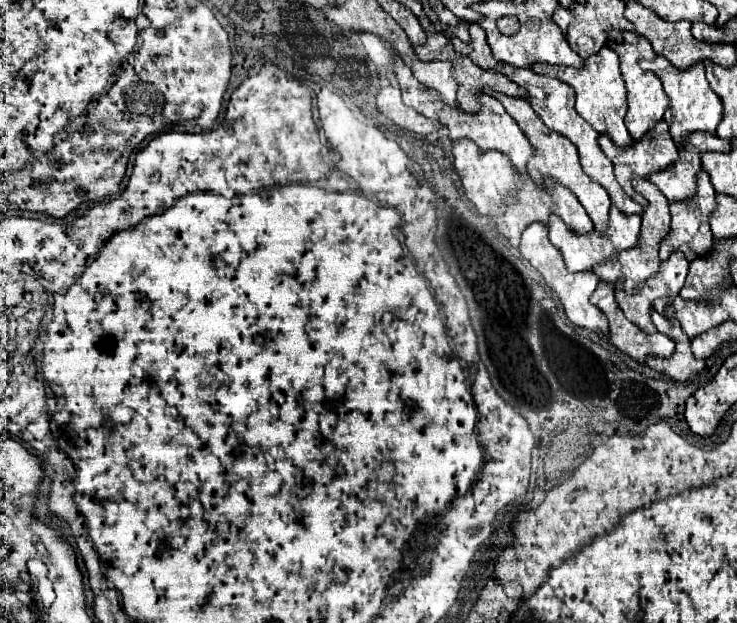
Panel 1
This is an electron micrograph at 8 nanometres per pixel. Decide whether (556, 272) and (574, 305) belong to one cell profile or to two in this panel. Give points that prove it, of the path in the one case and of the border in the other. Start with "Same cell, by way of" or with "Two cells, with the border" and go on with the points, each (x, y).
Same cell, by way of (564, 289)

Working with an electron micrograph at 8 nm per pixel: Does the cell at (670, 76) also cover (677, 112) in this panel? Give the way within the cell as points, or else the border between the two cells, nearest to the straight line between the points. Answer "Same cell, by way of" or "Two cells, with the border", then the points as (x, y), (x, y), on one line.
Same cell, by way of (676, 94)

